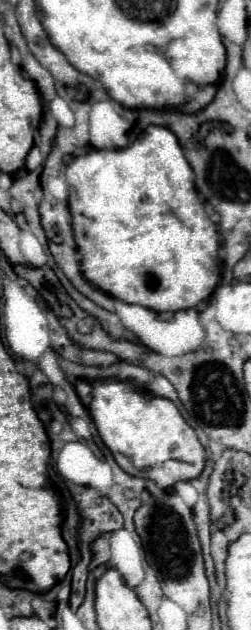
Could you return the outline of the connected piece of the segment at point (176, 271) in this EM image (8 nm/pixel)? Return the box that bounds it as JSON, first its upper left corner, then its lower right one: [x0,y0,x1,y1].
[63,126,219,312]

